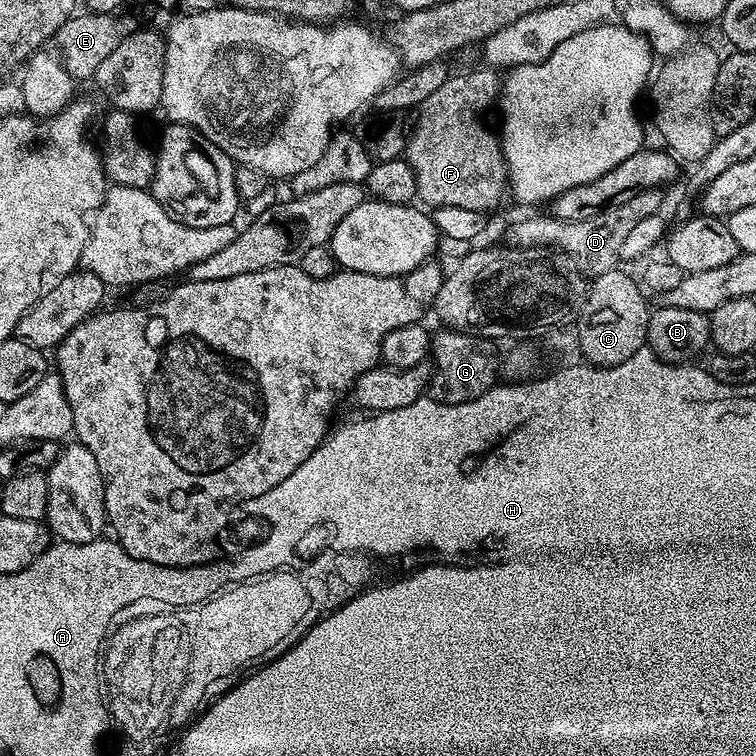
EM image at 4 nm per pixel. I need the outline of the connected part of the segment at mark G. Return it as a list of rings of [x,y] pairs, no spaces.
[[[439,329],[432,339],[430,353],[433,365],[432,381],[428,385],[427,397],[443,404],[456,405],[473,401],[492,388],[497,381],[496,372],[500,370],[500,356],[496,354],[497,345],[484,337],[466,335],[452,329]]]

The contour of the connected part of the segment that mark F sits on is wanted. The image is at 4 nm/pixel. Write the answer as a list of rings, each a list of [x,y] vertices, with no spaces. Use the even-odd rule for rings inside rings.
[[[479,66],[473,72],[468,72],[465,76],[456,76],[456,74],[449,75],[446,82],[442,82],[442,86],[438,86],[438,90],[434,90],[434,94],[430,94],[430,98],[426,98],[426,102],[422,102],[419,106],[418,111],[415,113],[416,116],[416,129],[411,129],[410,135],[408,136],[408,146],[406,149],[406,159],[410,167],[414,170],[416,175],[416,194],[417,197],[426,203],[432,204],[433,209],[438,208],[461,208],[462,210],[474,210],[481,214],[487,214],[491,208],[496,208],[500,204],[500,199],[503,198],[504,192],[509,191],[510,185],[508,182],[508,169],[504,163],[504,151],[500,148],[500,138],[495,131],[492,132],[487,128],[486,125],[480,121],[480,116],[476,112],[484,112],[488,107],[497,103],[500,95],[500,85],[502,83],[502,76],[497,69],[491,66]]]

